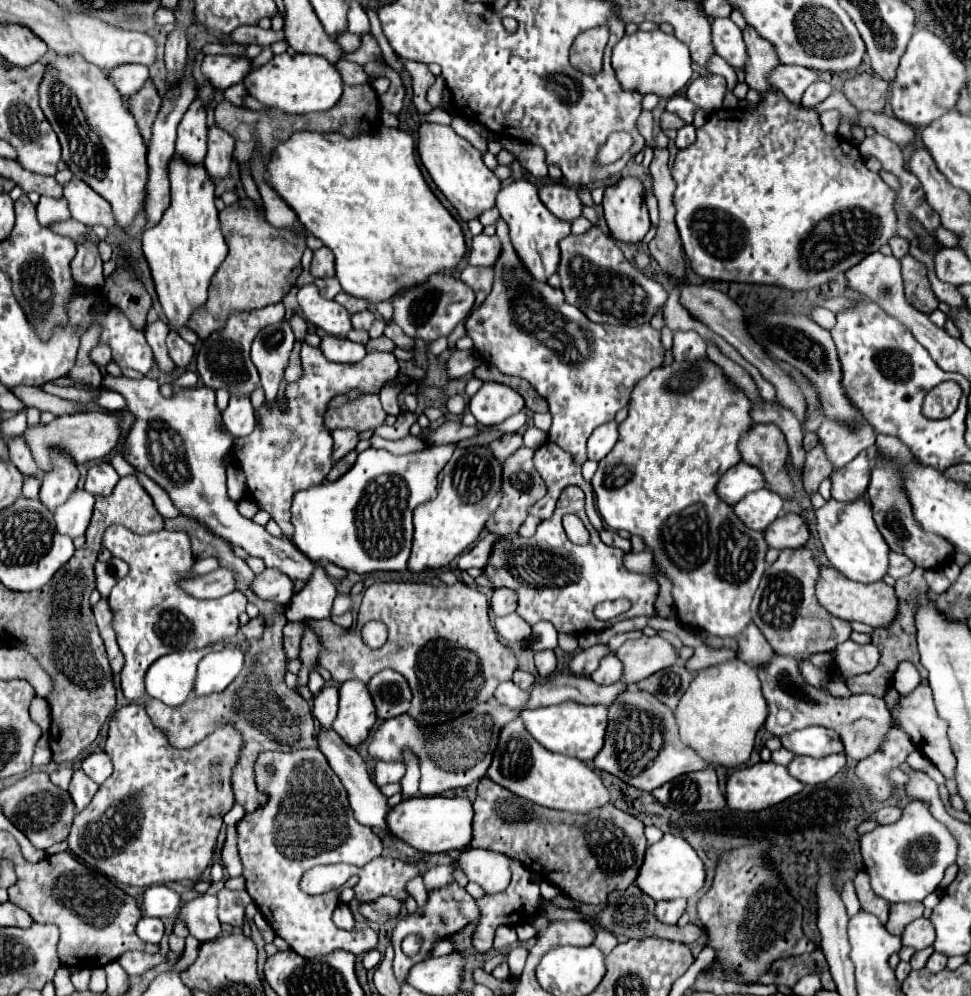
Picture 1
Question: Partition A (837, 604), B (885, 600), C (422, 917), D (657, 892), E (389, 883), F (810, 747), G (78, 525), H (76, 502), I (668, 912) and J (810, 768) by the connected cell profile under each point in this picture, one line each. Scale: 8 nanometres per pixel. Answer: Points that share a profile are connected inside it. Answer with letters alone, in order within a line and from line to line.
A B
C
D
E
F
G H
I
J

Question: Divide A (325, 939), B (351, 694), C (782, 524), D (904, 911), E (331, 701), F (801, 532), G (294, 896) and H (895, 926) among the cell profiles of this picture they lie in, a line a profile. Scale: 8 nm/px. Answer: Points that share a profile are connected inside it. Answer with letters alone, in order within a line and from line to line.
A G
B
C F
D H
E

